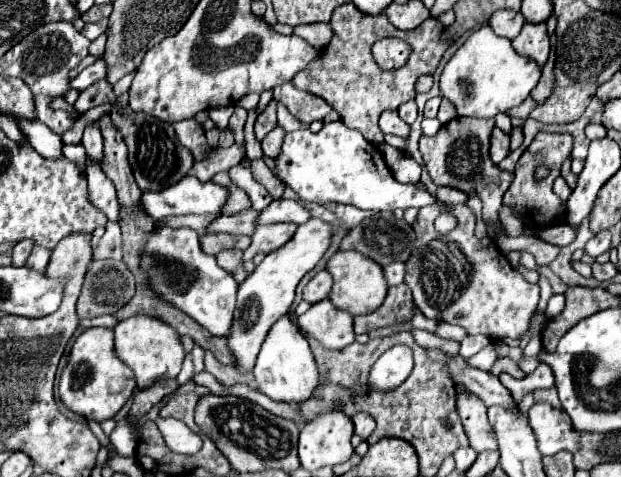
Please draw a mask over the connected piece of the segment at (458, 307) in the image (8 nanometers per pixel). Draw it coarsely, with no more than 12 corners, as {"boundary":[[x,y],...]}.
{"boundary":[[468,206],[418,210],[404,284],[426,318],[522,340],[538,306]]}

